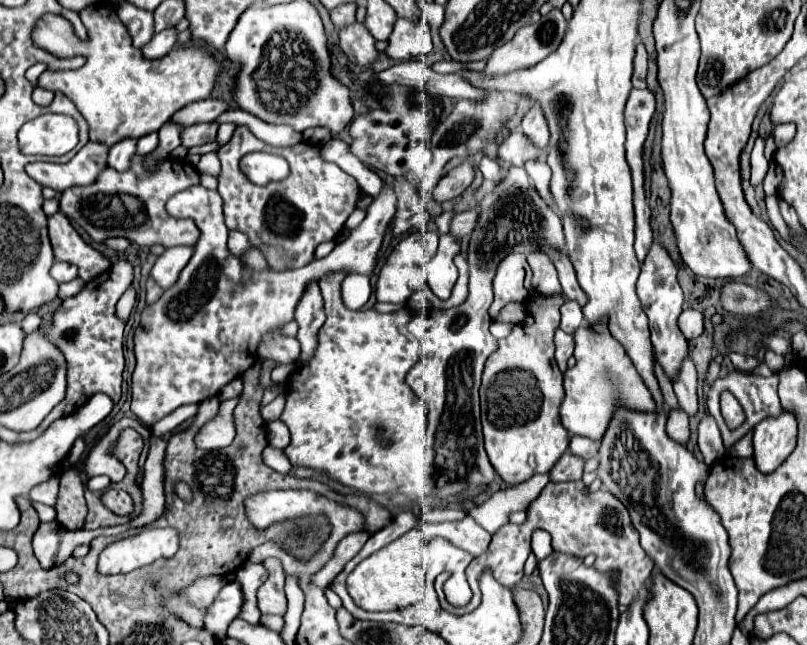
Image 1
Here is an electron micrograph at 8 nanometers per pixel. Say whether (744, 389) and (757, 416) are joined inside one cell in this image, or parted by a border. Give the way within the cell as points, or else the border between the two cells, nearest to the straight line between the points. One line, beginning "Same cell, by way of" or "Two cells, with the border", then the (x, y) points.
Same cell, by way of (747, 403), (751, 418)

